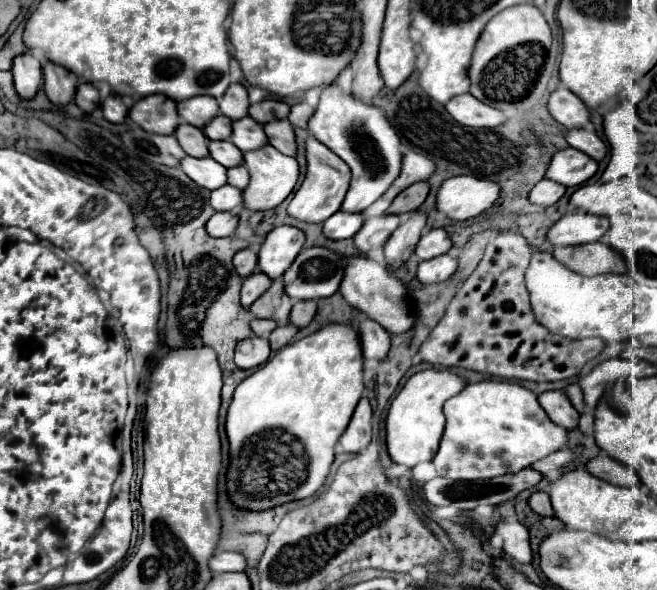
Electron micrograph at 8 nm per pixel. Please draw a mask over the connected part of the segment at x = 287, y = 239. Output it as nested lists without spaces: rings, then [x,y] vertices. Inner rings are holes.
[[[278,226],[268,232],[258,252],[260,270],[274,278],[280,278],[294,262],[294,256],[304,248],[304,232],[294,226]]]

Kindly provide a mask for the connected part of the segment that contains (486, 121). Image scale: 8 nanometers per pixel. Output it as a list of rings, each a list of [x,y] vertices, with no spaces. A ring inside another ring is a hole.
[[[460,94],[446,104],[446,112],[460,124],[472,128],[496,128],[504,124],[504,112],[476,100],[472,94]]]

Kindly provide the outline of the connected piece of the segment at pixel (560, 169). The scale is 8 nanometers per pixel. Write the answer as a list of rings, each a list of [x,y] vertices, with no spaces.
[[[576,148],[558,150],[552,156],[552,162],[546,170],[546,178],[562,184],[562,186],[580,186],[588,178],[592,178],[598,170],[596,160],[586,156]]]

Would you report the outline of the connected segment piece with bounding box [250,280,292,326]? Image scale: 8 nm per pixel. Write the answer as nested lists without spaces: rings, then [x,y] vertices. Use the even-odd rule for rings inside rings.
[[[276,280],[268,288],[266,296],[262,296],[262,300],[254,302],[250,312],[256,318],[270,318],[282,326],[282,324],[290,324],[290,308],[292,308],[292,300],[282,290],[282,282]]]

